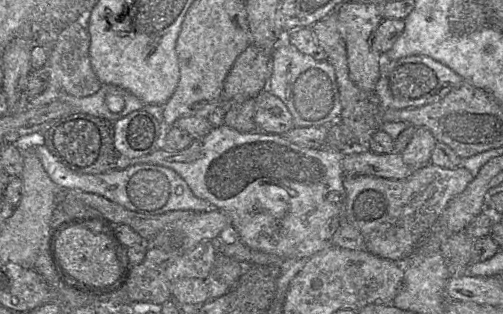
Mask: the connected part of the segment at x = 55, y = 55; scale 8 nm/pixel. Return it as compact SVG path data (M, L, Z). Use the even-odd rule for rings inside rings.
M77 20L63 27L47 52L45 69L48 72L48 85L39 95L30 98L28 106L42 106L57 101L56 90L63 90L74 97L86 97L94 94L101 86L95 75L89 57L90 36L84 20Z

